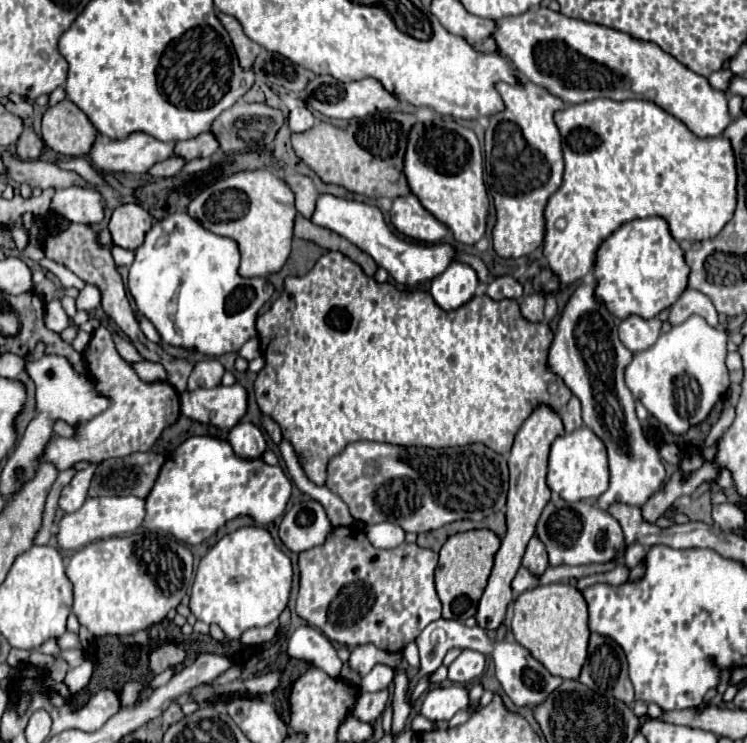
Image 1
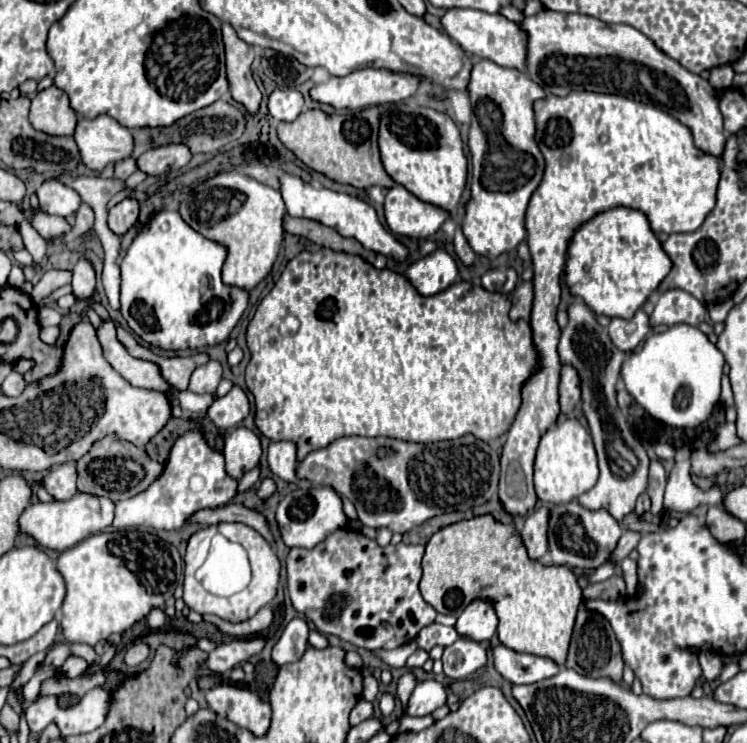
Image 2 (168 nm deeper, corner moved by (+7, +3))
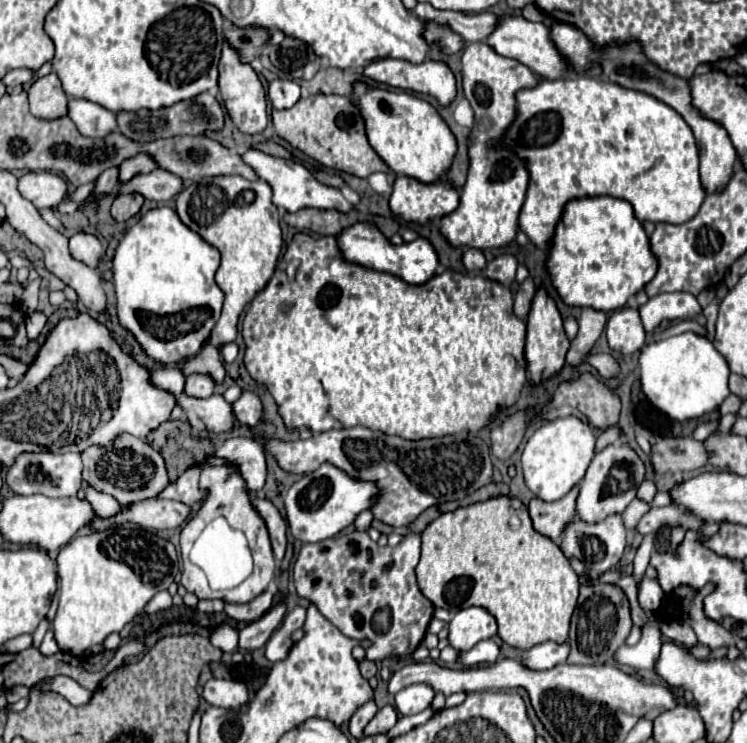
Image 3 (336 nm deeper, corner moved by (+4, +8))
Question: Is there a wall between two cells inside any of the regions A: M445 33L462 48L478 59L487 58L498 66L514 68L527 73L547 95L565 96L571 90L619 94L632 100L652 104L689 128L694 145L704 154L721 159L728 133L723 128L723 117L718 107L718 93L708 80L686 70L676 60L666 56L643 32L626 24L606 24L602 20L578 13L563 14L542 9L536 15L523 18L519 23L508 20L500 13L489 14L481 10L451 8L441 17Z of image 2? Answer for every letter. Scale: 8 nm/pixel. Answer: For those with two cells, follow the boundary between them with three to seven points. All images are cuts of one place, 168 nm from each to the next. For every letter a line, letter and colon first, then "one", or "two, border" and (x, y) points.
A: two, border (519, 22), (519, 26), (527, 38), (527, 72)

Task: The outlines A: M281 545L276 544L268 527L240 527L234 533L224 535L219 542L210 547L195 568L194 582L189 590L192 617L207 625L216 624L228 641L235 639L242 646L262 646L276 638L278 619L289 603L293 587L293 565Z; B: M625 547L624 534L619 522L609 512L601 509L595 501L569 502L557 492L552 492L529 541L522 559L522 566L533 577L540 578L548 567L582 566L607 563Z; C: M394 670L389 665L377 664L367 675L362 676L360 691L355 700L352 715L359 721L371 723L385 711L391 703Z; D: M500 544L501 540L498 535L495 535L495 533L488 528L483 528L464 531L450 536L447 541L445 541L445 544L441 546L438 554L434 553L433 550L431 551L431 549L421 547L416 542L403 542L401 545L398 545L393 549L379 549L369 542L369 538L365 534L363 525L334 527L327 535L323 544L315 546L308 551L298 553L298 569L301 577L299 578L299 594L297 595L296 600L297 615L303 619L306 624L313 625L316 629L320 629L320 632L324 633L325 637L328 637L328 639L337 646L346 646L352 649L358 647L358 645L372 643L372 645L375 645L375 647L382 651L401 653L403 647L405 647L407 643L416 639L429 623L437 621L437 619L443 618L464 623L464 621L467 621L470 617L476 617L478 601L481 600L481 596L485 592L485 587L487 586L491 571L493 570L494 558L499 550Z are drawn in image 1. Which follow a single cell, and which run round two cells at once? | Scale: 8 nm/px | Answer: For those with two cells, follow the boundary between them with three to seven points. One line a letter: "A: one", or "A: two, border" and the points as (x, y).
A: two, border (276, 623), (273, 621), (264, 626), (248, 628), (238, 641)
B: two, border (534, 536), (542, 543), (550, 566)
C: two, border (390, 688), (381, 688), (372, 692), (360, 691)
D: two, border (438, 554), (437, 564), (433, 571), (433, 582), (440, 602), (442, 617)

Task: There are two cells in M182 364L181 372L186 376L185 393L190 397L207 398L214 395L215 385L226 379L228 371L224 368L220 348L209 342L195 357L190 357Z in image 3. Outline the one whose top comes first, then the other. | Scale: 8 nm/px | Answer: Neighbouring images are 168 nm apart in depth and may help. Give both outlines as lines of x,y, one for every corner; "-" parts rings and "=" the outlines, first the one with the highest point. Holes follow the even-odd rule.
207,342
195,357
190,357
182,362
181,372
185,376
193,373
203,373
213,377
217,383
222,383
226,379
227,369
224,368
223,360
220,356
220,348
=
193,373
186,376
185,393
190,397
207,398
214,395
216,381
203,373

